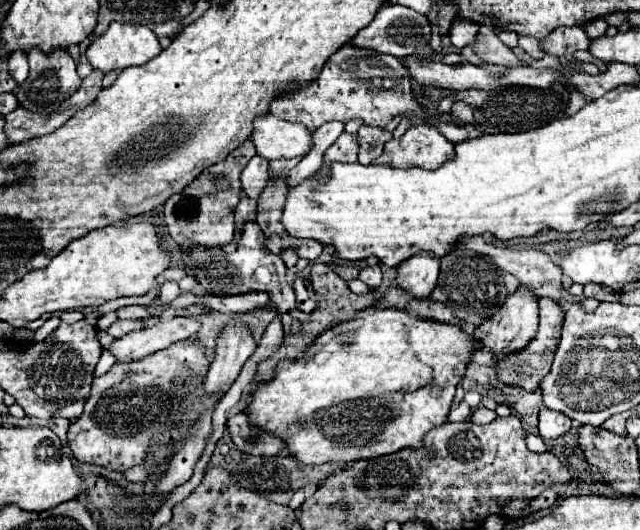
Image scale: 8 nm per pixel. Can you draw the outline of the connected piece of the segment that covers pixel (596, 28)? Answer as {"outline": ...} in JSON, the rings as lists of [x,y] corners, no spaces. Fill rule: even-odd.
{"outline":[[[604,19],[588,21],[588,23],[584,25],[584,29],[586,29],[586,35],[588,35],[590,39],[598,39],[598,37],[602,37],[602,35],[604,35],[604,31],[608,29],[608,23],[606,23]]]}

